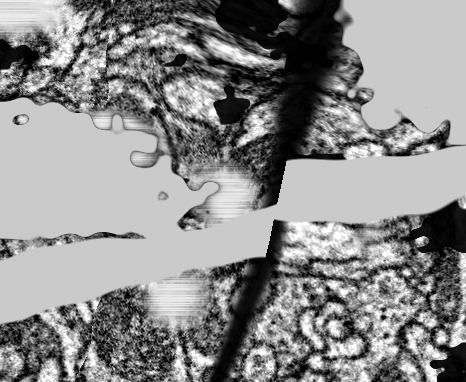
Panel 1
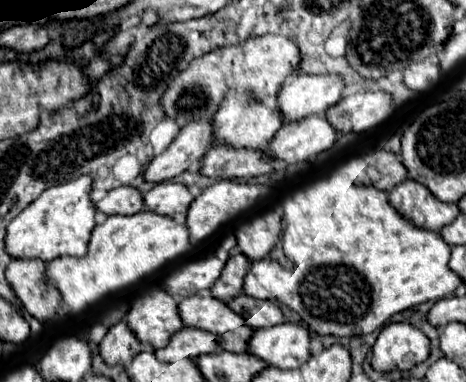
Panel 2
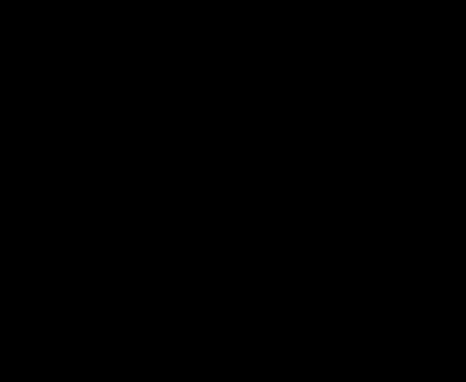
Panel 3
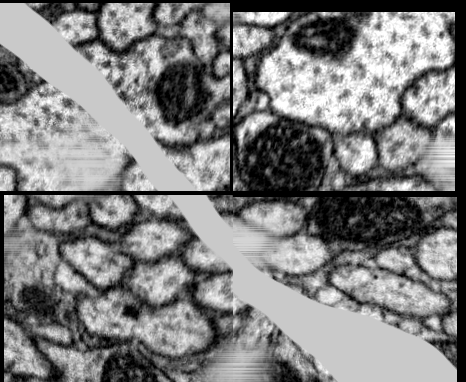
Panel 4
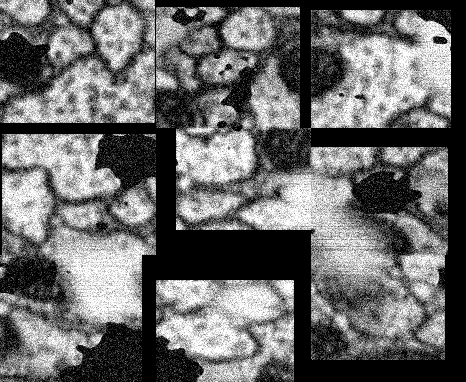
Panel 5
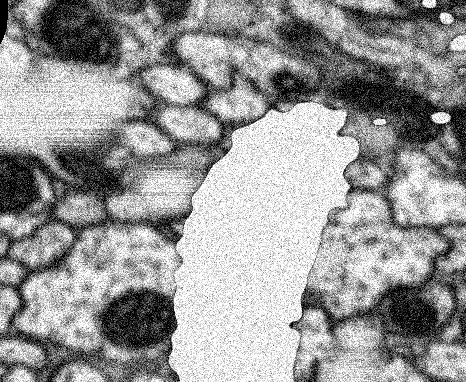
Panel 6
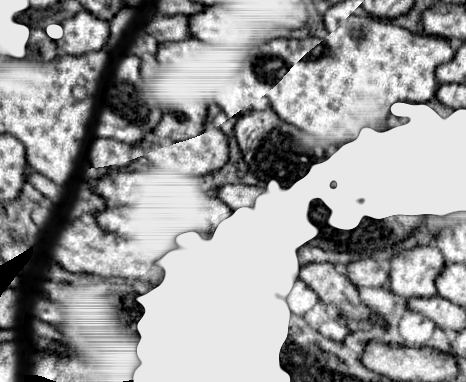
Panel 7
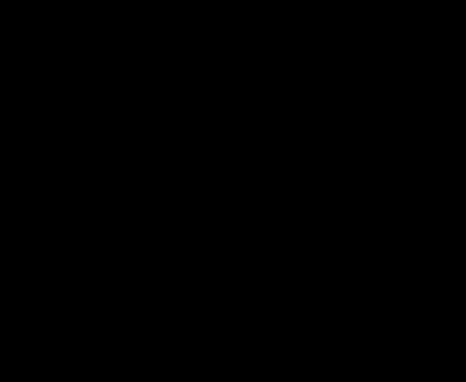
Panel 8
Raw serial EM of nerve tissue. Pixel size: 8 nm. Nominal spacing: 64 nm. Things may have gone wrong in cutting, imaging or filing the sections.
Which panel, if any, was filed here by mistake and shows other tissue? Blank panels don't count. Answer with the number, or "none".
1

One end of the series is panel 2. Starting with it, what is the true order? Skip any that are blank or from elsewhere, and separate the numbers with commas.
2, 6, 5, 4, 7

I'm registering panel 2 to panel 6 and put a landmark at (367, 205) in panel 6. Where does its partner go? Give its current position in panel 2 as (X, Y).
(108, 234)

